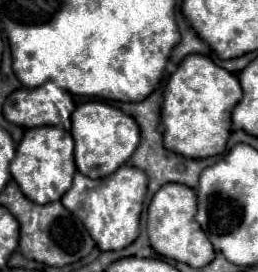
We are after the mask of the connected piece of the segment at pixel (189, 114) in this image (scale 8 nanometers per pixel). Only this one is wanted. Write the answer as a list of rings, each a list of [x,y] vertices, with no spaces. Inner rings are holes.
[[[191,54],[171,74],[161,108],[165,148],[187,158],[209,158],[225,152],[231,134],[231,112],[241,100],[239,78],[219,68],[209,56]]]

